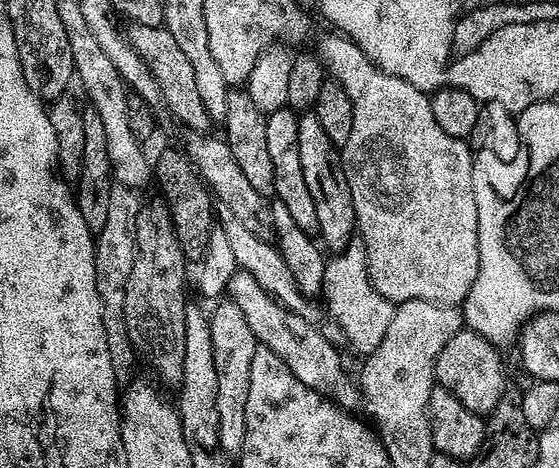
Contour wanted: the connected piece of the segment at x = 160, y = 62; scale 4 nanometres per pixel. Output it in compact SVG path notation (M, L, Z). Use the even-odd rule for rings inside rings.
M134 23L126 26L127 41L141 55L145 67L157 79L157 87L161 87L161 99L165 109L168 109L181 124L184 130L192 133L205 133L212 128L211 116L205 111L205 103L201 103L201 94L197 92L197 78L193 76L193 63L181 51L177 39L169 35L169 31L163 25L149 27L148 25L136 25Z

